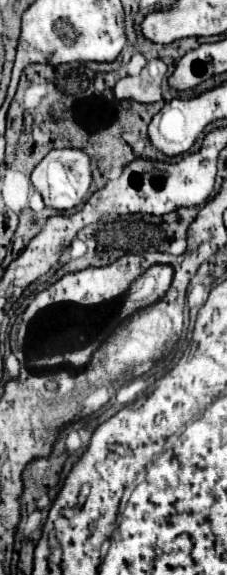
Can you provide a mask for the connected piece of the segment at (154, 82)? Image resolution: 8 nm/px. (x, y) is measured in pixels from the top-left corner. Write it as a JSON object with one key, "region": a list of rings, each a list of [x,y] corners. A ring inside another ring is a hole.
{"region":[[[151,59],[139,77],[123,77],[115,85],[117,99],[133,99],[139,103],[161,101],[161,81],[167,73],[167,65],[161,59]]]}

